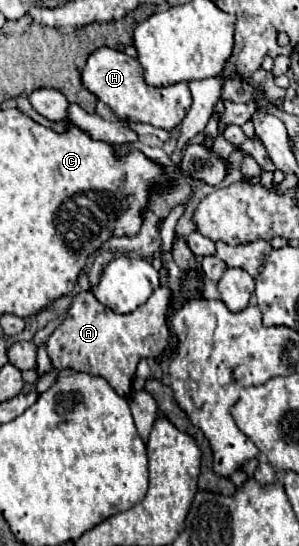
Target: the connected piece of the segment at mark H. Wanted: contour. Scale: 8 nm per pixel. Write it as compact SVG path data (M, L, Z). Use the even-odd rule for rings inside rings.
M101 47L89 55L83 69L83 85L95 93L103 103L107 103L117 117L133 119L137 123L149 123L171 131L181 123L187 109L191 107L191 93L187 83L175 83L169 87L151 87L143 79L141 65L135 57L125 55L123 51Z

